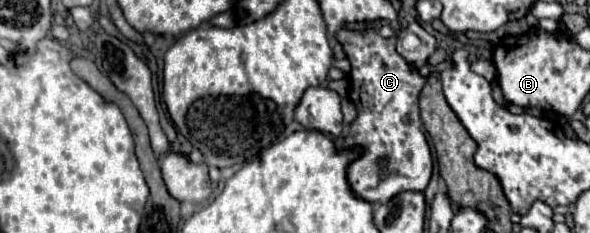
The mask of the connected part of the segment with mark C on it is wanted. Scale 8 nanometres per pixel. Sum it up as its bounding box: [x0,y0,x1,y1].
[335,27,433,202]

